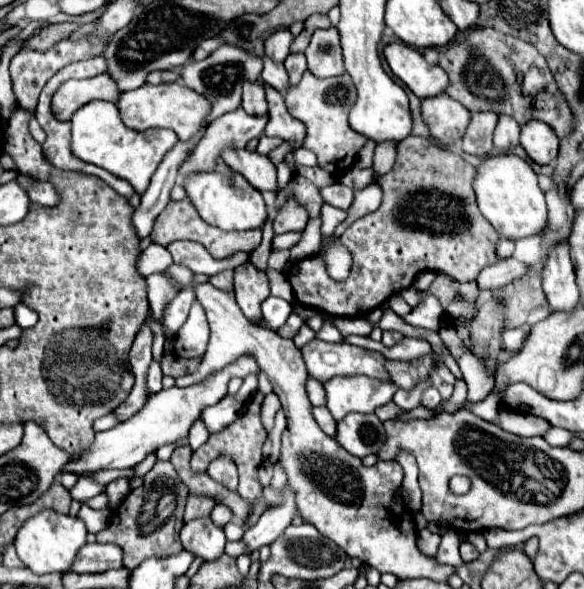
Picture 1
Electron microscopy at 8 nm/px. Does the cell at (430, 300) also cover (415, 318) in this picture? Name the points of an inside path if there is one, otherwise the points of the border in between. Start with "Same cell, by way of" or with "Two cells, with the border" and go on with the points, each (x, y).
Same cell, by way of (427, 311)

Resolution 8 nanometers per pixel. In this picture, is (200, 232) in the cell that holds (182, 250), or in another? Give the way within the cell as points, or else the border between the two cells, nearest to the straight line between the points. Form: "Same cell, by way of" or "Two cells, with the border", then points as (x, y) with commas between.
Two cells, with the border (167, 247), (171, 242), (188, 240), (203, 245), (214, 259), (227, 259), (237, 252), (248, 254)

